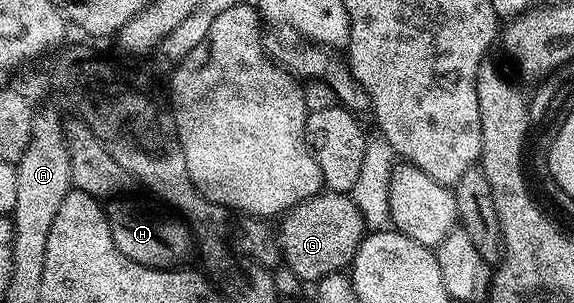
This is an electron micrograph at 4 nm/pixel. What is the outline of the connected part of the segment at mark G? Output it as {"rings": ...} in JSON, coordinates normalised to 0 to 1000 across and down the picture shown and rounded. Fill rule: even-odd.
{"rings":[[[563,627],[507,686],[488,736],[481,776],[491,818],[491,871],[528,931],[552,931],[571,904],[608,888],[634,776],[617,657],[601,634]]]}

